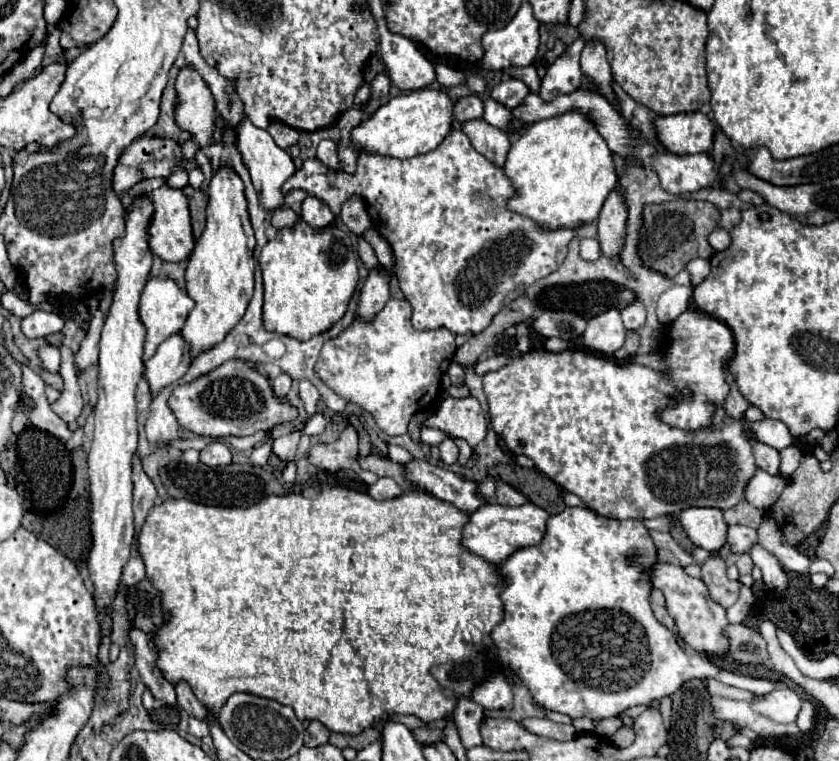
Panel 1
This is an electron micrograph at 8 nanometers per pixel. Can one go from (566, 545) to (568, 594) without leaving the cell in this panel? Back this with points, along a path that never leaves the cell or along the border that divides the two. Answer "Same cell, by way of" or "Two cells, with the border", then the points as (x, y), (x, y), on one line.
Same cell, by way of (562, 570)

